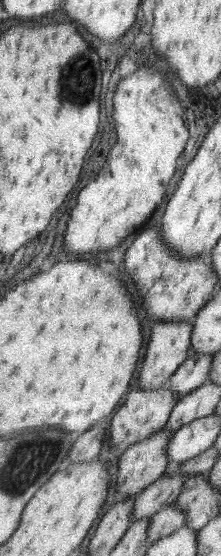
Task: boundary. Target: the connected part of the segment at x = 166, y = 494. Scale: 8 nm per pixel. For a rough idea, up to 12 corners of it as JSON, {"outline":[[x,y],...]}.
{"outline":[[164,474],[136,497],[132,522],[176,502],[188,476]]}

